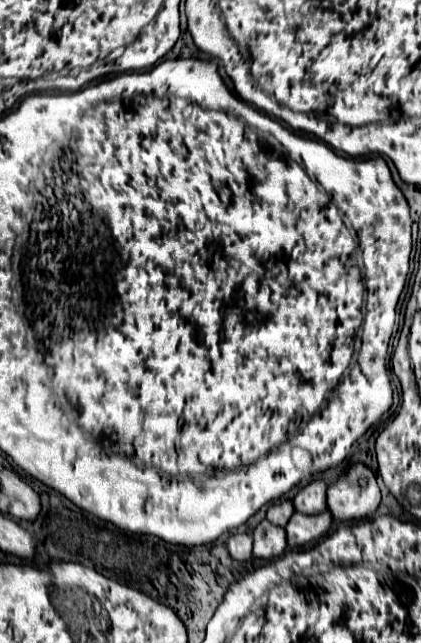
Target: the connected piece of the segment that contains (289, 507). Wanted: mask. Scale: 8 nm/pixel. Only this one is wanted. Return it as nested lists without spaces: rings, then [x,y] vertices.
[[[285,499],[285,501],[279,501],[275,505],[271,505],[267,509],[267,519],[273,523],[273,525],[279,525],[279,527],[285,527],[289,517],[295,513],[295,507],[293,507],[293,501]]]

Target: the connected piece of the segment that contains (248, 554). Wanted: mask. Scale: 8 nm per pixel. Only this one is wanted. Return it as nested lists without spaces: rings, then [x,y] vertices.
[[[237,533],[227,541],[227,549],[233,559],[249,561],[253,559],[253,537],[249,533]]]

